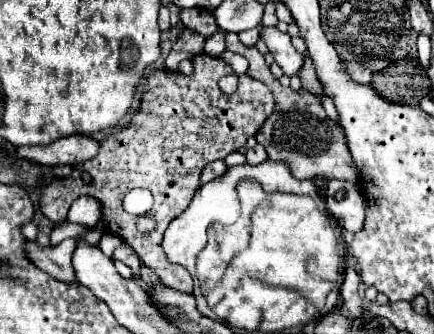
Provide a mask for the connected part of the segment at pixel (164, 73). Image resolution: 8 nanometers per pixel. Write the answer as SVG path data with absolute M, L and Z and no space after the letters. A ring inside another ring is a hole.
M203 53L193 59L193 75L189 75L189 77L183 73L171 73L167 69L153 71L147 79L147 85L145 85L141 109L133 117L131 125L127 129L115 133L115 135L107 135L101 141L99 155L95 159L83 163L83 165L77 165L77 171L71 173L67 179L63 179L61 183L51 183L51 185L43 187L41 211L45 213L45 217L49 217L55 223L61 223L61 221L65 221L65 215L77 197L81 197L81 195L95 197L101 203L103 219L109 223L107 225L109 231L115 235L121 235L135 249L135 253L141 257L141 261L149 269L153 269L167 285L171 285L173 289L179 289L183 293L191 293L193 291L193 277L189 275L189 271L177 263L175 265L169 263L169 259L163 253L163 247L161 247L163 231L167 229L171 219L175 219L177 215L181 215L189 207L193 195L201 187L199 177L201 177L203 167L215 159L225 159L229 153L243 147L247 137L255 135L259 131L259 127L263 125L263 121L273 111L273 95L261 81L255 81L249 75L239 75L237 91L233 95L225 95L219 89L219 79L225 75L233 75L233 69L229 67L229 63L225 63L221 57L211 57L211 55L203 55ZM81 171L87 171L93 177L93 183L83 183ZM135 187L145 187L153 193L155 201L153 201L151 211L147 213L147 217L155 219L155 231L153 233L141 233L135 225L139 217L129 215L123 209L125 193L135 189Z

